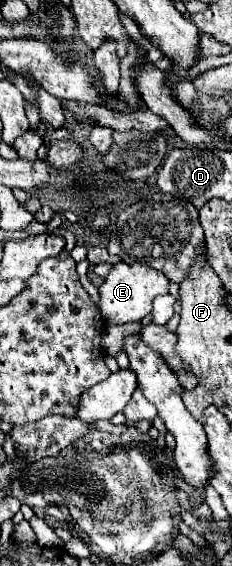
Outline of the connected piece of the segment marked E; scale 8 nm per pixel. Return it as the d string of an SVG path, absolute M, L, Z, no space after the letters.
M125 264L113 266L111 274L99 284L99 310L107 324L127 324L141 322L153 308L153 298L169 292L169 280L163 272L149 268L147 264Z

